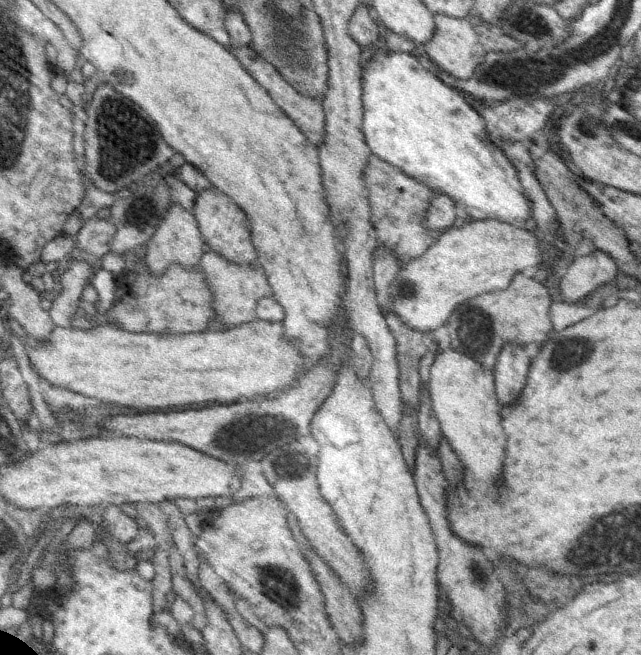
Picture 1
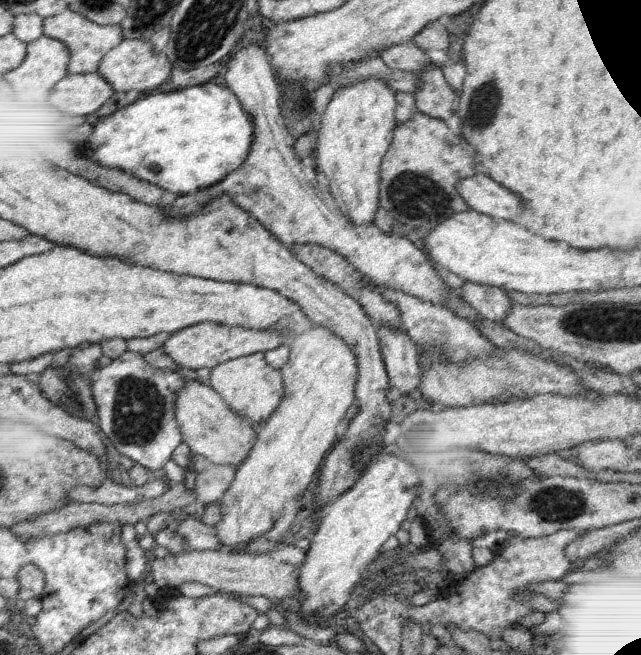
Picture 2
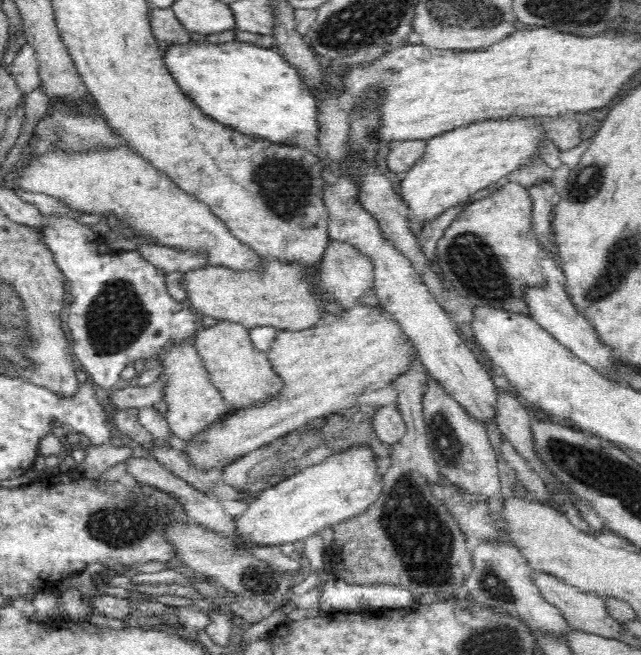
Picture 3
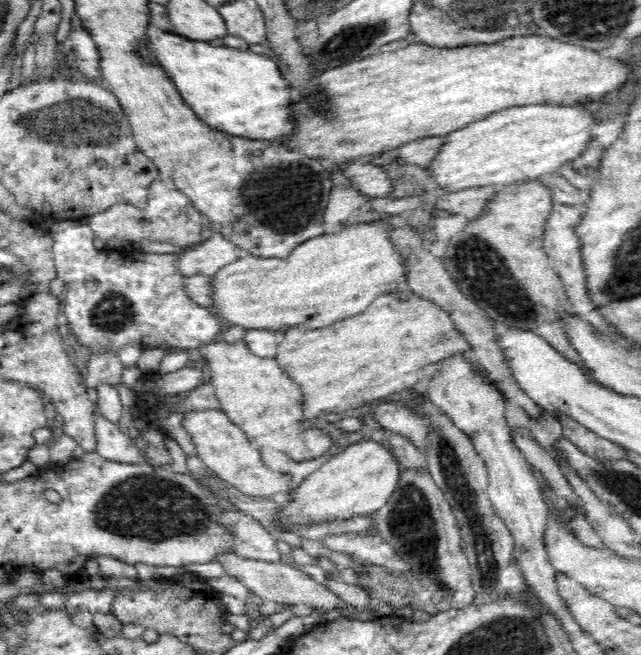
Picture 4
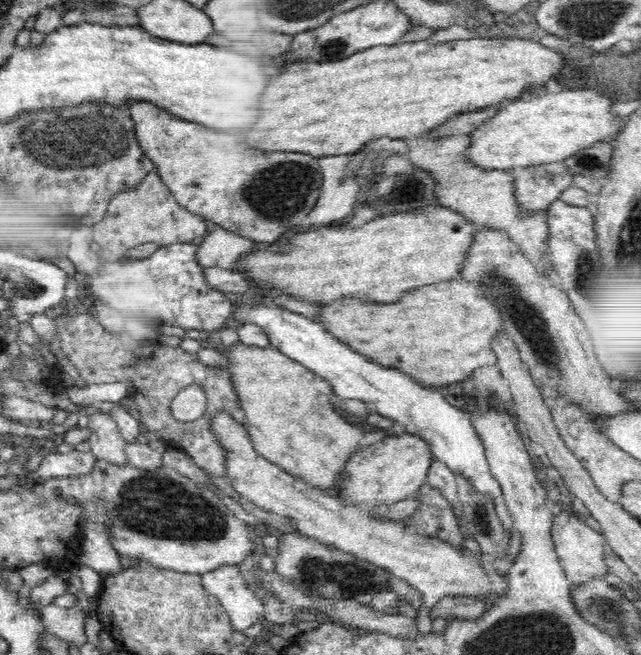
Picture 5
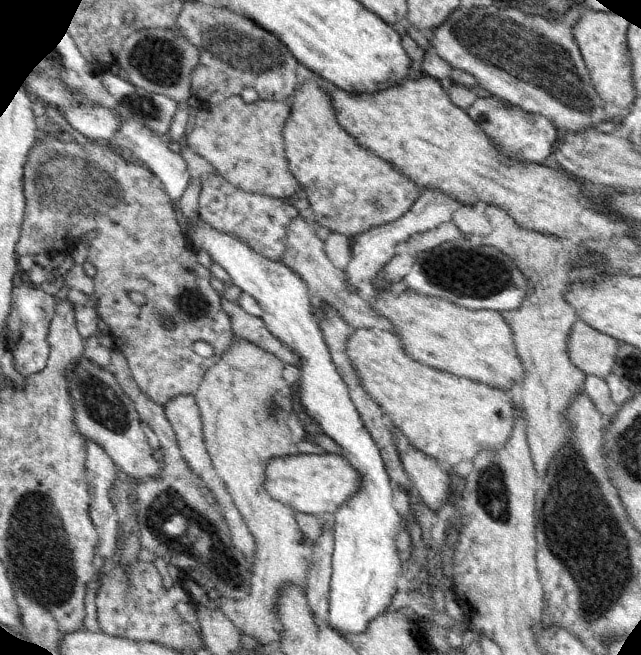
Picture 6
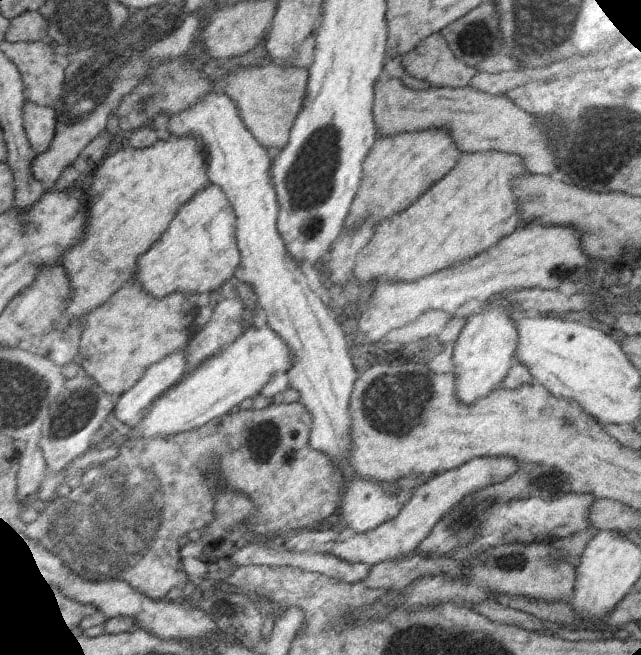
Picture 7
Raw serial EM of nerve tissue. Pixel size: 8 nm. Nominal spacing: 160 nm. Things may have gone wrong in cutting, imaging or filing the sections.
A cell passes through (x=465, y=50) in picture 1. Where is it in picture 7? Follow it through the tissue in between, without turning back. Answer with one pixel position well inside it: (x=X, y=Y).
(x=40, y=124)

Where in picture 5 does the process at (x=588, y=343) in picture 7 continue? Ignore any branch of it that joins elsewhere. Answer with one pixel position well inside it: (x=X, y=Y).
(x=451, y=435)

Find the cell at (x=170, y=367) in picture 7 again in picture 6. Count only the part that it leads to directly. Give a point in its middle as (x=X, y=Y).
(x=170, y=167)

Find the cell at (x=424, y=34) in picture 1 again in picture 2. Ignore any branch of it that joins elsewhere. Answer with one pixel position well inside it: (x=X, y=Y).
(x=78, y=95)

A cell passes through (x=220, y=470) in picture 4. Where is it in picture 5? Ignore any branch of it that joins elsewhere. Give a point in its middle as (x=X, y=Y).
(x=438, y=571)

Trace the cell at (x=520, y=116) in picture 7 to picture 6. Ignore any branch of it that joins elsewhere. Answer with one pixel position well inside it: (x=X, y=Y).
(x=540, y=327)

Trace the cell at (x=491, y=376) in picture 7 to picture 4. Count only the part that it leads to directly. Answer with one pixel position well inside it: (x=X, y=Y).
(x=358, y=482)

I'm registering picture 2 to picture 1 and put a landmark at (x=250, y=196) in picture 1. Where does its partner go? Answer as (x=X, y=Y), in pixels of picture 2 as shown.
(x=179, y=312)

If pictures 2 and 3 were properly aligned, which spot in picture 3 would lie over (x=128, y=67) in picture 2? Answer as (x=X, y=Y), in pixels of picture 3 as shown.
(x=273, y=13)

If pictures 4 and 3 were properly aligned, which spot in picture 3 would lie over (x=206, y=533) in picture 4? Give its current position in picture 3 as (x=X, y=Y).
(x=199, y=532)

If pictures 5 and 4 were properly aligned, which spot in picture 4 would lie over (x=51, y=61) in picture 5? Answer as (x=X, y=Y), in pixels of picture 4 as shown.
(x=63, y=50)

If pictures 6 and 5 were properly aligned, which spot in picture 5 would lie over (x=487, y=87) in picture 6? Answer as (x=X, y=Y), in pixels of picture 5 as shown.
(x=316, y=34)

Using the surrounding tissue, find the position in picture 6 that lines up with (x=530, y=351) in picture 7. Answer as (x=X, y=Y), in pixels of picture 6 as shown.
(x=362, y=534)

